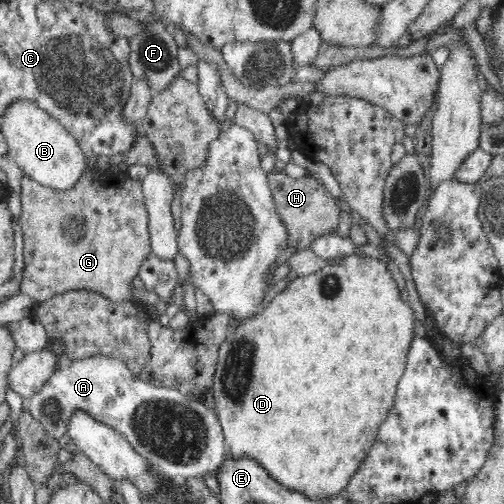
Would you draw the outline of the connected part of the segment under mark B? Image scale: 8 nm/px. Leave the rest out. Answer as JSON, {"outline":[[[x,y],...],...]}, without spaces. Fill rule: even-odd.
{"outline":[[[14,98],[5,107],[1,133],[5,136],[10,158],[30,178],[44,187],[70,188],[86,171],[88,160],[76,137],[32,100]]]}

